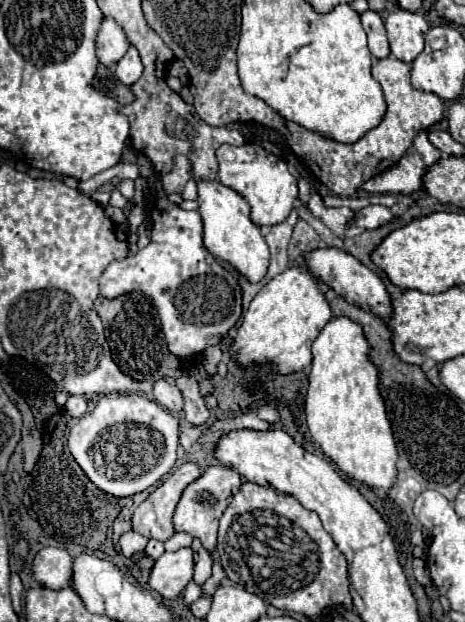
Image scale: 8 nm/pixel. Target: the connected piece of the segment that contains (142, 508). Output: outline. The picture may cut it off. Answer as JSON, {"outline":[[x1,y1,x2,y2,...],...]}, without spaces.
{"outline":[[184,463,174,469,168,479,164,479,144,503,140,503,132,515,132,531,144,535,146,539,166,541,174,535,172,515,176,503,188,483,200,475,194,463]]}

